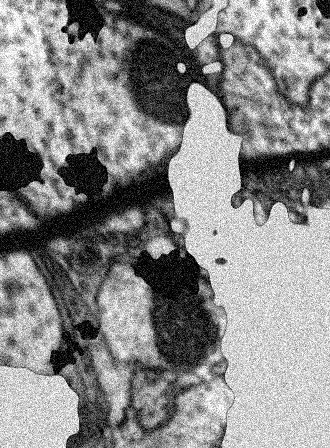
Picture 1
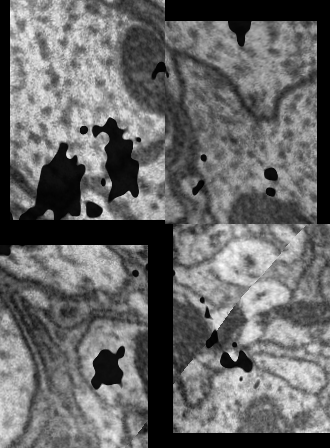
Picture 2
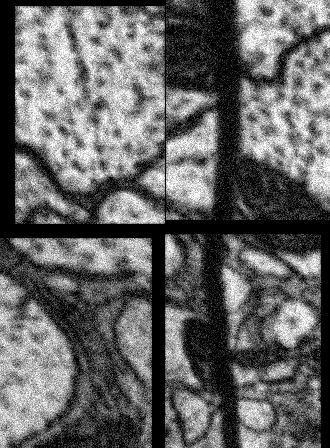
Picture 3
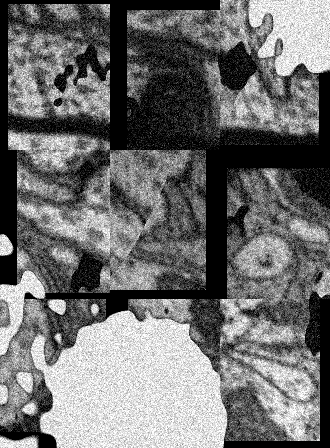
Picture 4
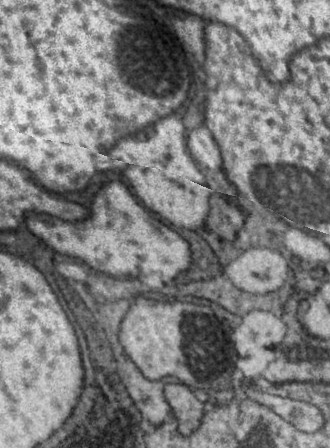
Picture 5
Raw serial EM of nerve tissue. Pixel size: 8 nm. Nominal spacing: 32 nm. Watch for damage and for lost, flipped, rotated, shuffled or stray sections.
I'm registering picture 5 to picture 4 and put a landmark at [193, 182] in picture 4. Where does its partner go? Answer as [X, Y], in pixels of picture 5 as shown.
[211, 231]

